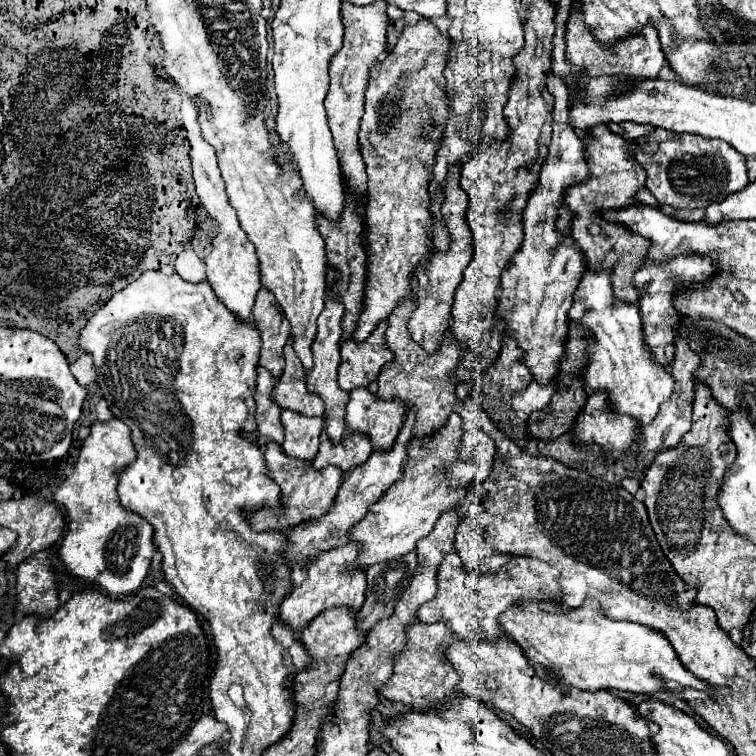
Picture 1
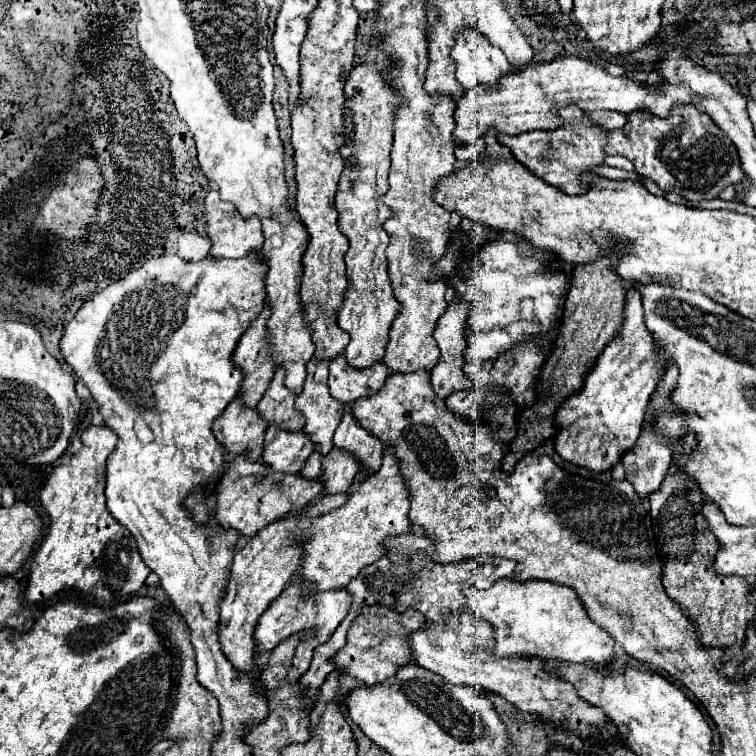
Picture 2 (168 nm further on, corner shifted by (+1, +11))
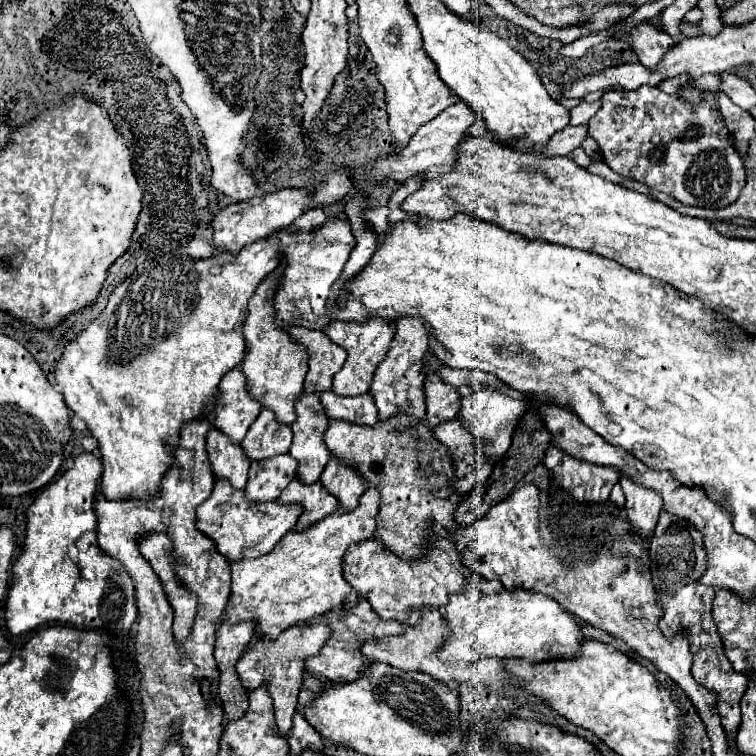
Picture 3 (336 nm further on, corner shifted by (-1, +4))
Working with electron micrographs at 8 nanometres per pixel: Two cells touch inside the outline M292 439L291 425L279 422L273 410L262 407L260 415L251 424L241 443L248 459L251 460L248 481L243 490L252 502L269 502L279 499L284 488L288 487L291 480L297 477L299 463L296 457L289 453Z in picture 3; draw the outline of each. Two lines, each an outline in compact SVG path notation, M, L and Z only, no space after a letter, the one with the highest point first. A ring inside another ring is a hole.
M262 407L243 438L241 446L251 461L263 460L290 451L293 433L291 425L279 422L273 410Z
M289 452L251 461L248 481L243 490L252 502L277 500L284 488L297 477L298 468L298 460Z

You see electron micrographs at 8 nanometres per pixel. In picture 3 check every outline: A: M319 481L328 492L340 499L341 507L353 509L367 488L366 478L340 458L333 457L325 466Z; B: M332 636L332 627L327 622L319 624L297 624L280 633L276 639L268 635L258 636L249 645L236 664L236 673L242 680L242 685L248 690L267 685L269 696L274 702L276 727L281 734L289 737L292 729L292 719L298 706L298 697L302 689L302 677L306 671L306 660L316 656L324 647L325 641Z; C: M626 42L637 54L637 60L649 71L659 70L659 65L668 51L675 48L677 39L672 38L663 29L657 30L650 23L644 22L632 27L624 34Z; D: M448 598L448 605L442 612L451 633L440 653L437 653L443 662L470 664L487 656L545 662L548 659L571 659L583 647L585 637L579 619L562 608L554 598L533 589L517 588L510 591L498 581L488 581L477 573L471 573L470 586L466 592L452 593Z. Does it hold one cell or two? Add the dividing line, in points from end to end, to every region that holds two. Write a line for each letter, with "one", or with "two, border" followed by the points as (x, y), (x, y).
A: one
B: one
C: one
D: one

